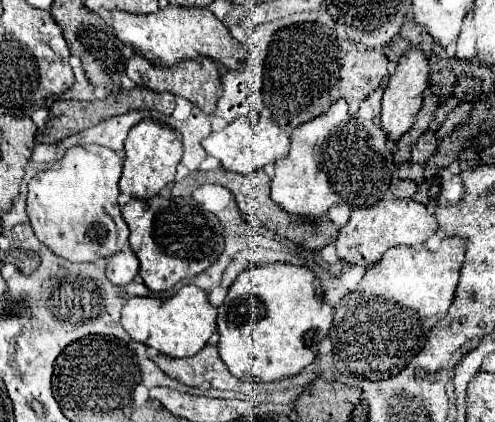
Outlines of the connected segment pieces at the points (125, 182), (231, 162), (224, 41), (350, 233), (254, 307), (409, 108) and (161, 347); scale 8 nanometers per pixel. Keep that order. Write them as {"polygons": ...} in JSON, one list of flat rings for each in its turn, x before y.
{"polygons":[[[140,121,130,129,126,137,126,157,124,157,124,169,120,177,120,191,130,193,138,199,150,199,160,193,170,181,174,181,176,165,182,159,182,137,156,121]],[[264,105,260,119,256,123,250,123,248,117,238,117,232,123,228,123,220,131,212,131,204,141,202,147,206,149,208,155,216,157,224,169,234,171,234,173,254,173,256,169,264,167,266,163,274,163,280,157,286,157,290,149,290,137,280,129,280,125,274,125,270,110]],[[168,5,158,13,126,13,126,11,110,11,112,27,118,39,134,49,134,53,146,57,156,65,174,65,182,59,194,59,198,55,208,55,214,61,220,61,226,69,238,69,238,61,246,59,244,43,236,41,228,27,212,15,206,7,174,7]],[[388,199,378,201,370,207,354,207,350,213,350,221,340,229,336,239,338,257,356,263,356,265,370,265,382,259,384,251,396,245,410,245,420,247,436,233,436,219,428,213,426,205,414,199]],[[270,263,256,265,240,273,232,283,224,303,218,307,218,351,230,373,248,381,280,381,308,367,314,361,318,345,328,335,334,319,334,307,330,307,326,299,318,295,318,289,316,273,304,265]],[[410,47,408,51,404,51,394,75,390,75,390,79,388,79,388,87,382,97,380,121,382,121,382,129,388,131,388,139,398,139,414,125,414,117,422,107,424,89,428,87,428,77,430,77,430,63,428,63,428,57,424,55,424,51,420,51,416,47]],[[182,285,176,295,168,299,158,297,132,297,122,309,122,327,134,341,154,347,168,357,196,355,216,331,216,307,208,301,206,291,194,285]]]}

